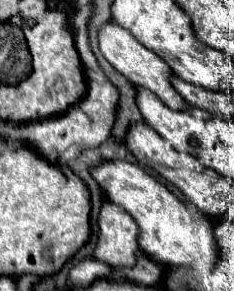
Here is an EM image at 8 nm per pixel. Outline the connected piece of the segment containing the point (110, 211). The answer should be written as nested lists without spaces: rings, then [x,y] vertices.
[[[106,201],[98,215],[100,237],[94,257],[110,267],[132,267],[136,263],[138,225],[132,215],[116,203]]]

